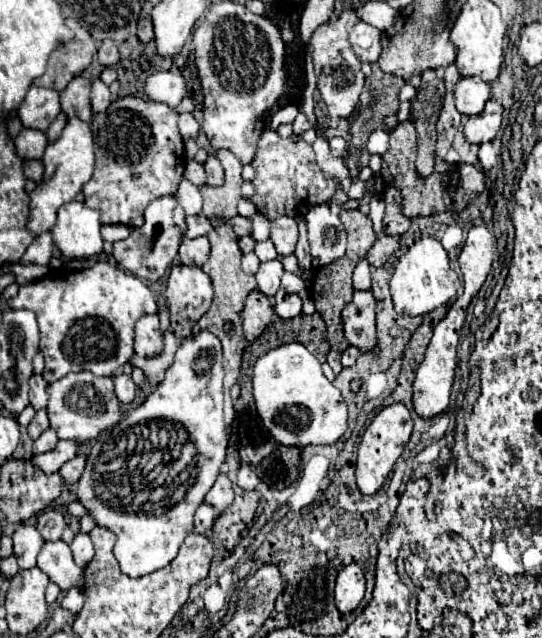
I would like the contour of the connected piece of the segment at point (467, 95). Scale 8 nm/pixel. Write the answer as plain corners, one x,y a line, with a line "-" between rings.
477,76
461,78
455,88
455,104
457,110
465,116
481,114
485,108
485,102
491,98
491,88
487,82
483,82

